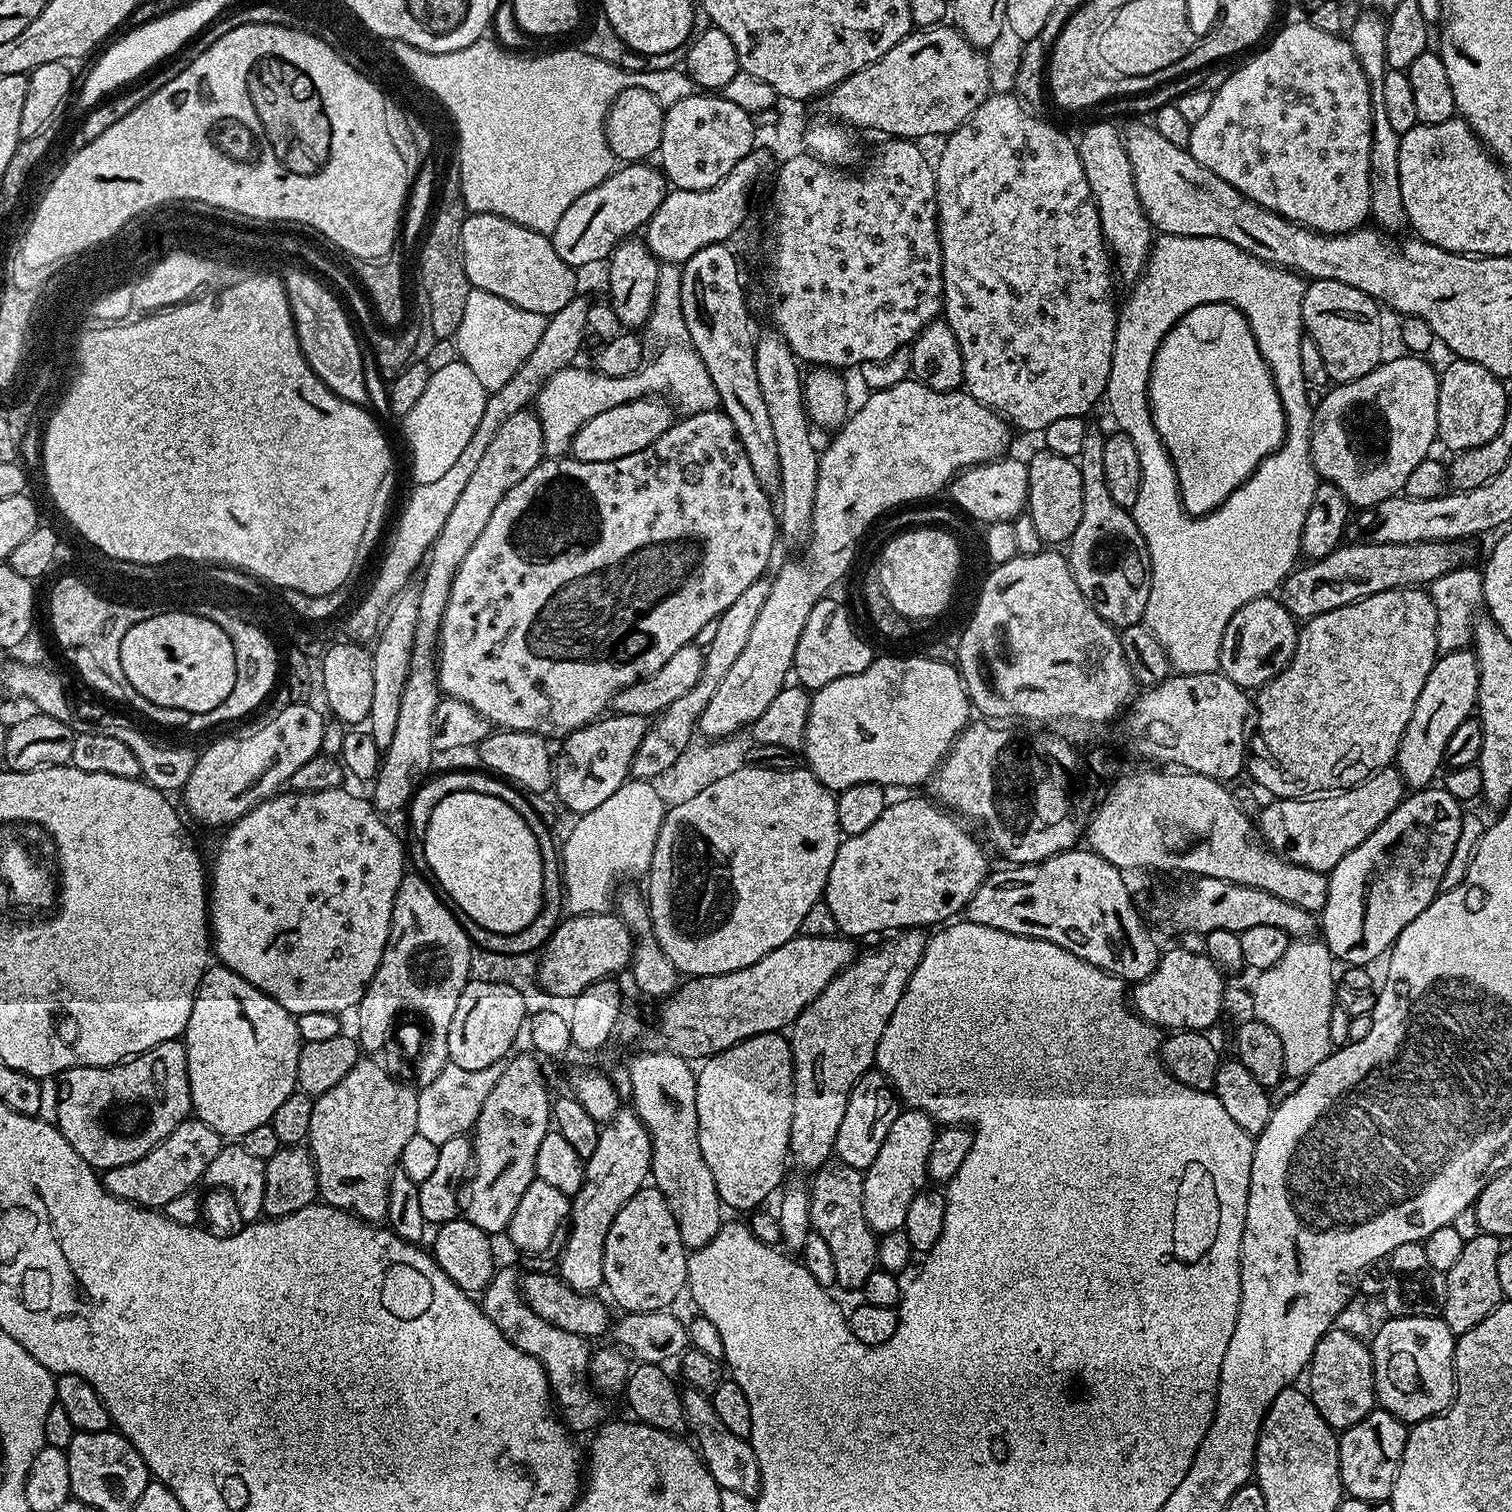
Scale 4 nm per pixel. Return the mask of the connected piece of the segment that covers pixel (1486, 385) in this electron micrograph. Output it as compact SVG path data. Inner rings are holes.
M1459 358L1449 359L1449 364L1445 366L1444 372L1439 373L1440 385L1438 386L1438 426L1436 435L1439 443L1445 444L1449 448L1449 453L1455 454L1465 452L1467 448L1482 446L1490 442L1500 433L1502 422L1510 410L1508 404L1508 392L1503 388L1501 381L1486 366L1478 366L1469 360Z

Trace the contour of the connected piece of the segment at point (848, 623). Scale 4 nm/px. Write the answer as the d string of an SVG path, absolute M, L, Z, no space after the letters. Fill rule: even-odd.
M822 599L810 610L810 618L806 618L806 626L802 626L802 638L798 638L798 650L794 650L795 679L797 676L800 679L797 681L809 690L826 686L826 682L834 682L834 678L862 674L874 659L871 646L856 633L847 606L832 599Z

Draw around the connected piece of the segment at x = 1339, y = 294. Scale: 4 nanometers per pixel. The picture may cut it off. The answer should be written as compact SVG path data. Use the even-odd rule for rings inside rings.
M1314 280L1304 289L1302 298L1302 318L1307 339L1318 346L1322 354L1322 362L1326 362L1326 374L1329 381L1336 384L1349 384L1352 380L1370 374L1382 362L1384 352L1384 320L1380 317L1381 305L1372 297L1354 286L1346 286L1346 282L1333 280Z

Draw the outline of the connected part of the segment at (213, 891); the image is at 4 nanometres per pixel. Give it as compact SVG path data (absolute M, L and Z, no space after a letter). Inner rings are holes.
M341 786L322 790L321 792L296 792L281 790L270 799L254 806L242 818L227 825L224 837L220 840L220 849L216 852L216 861L210 864L210 887L206 892L208 901L208 919L210 921L210 944L214 949L221 965L230 969L234 974L246 978L250 986L262 990L278 1006L298 1017L310 1014L311 1011L343 1014L342 1012L355 1009L364 997L364 991L378 970L378 962L382 962L382 954L386 950L386 942L392 925L394 898L398 894L398 886L406 875L406 848L400 845L398 837L392 833L385 817L377 812L371 799L355 796L347 792L347 787Z

